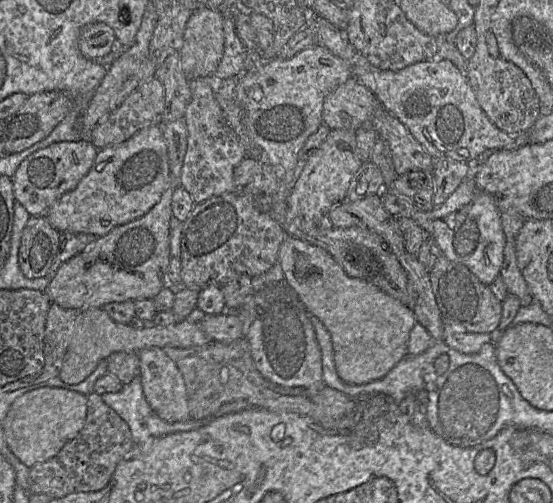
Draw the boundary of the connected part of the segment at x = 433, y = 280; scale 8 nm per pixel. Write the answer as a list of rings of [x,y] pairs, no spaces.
[[[439,254],[429,269],[429,279],[444,324],[471,333],[492,333],[502,314],[502,302],[497,300],[489,285],[481,283],[463,264],[448,260]]]

